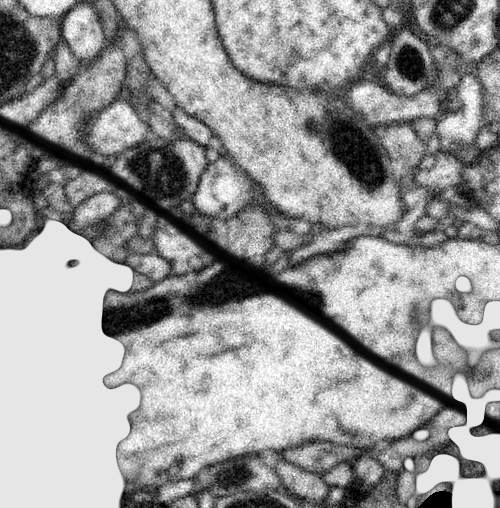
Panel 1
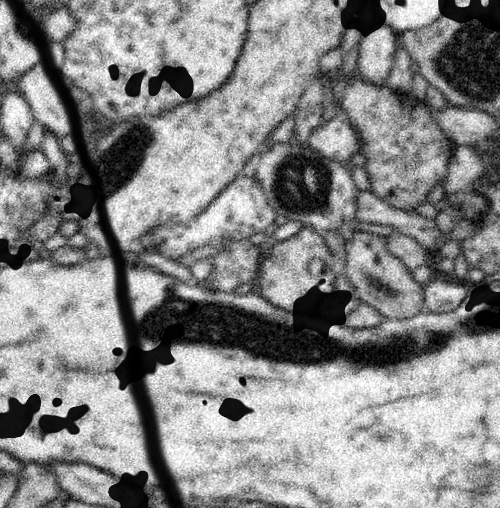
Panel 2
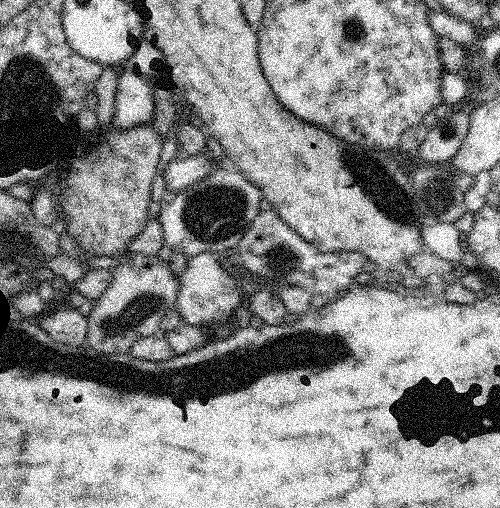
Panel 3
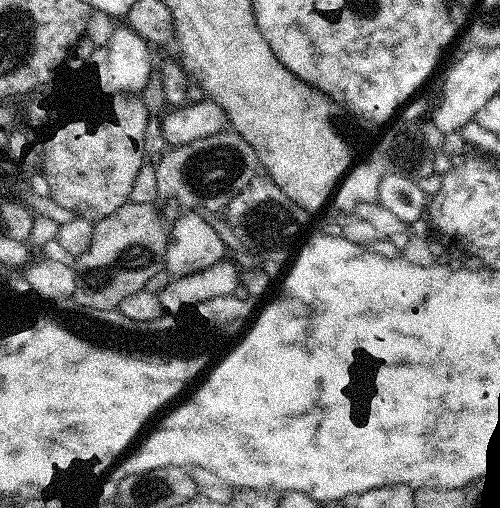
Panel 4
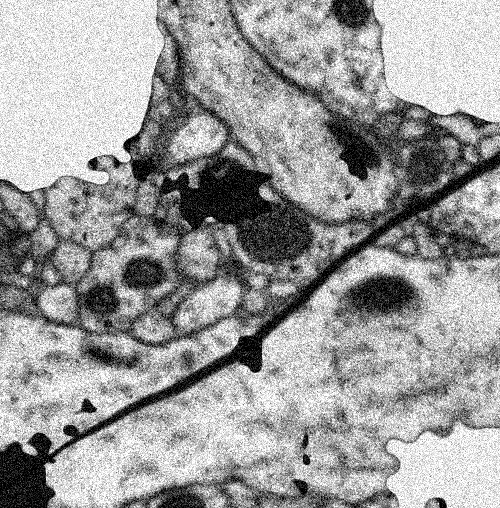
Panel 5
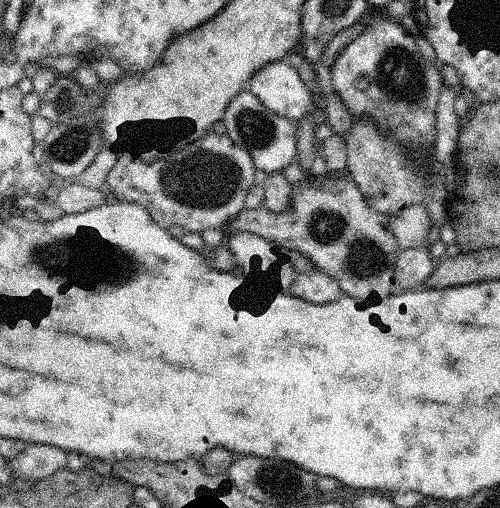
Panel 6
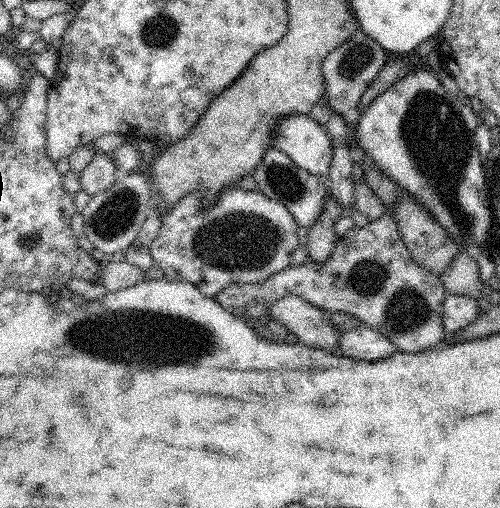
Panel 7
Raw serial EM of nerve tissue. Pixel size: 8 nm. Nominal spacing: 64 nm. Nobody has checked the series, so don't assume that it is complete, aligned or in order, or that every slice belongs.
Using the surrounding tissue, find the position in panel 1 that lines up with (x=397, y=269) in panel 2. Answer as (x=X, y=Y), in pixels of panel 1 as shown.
(x=96, y=235)

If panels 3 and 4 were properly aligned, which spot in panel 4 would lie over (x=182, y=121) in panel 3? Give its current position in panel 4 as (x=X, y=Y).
(x=175, y=75)

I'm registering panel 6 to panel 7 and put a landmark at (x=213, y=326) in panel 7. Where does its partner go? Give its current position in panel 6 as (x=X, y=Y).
(x=163, y=259)

